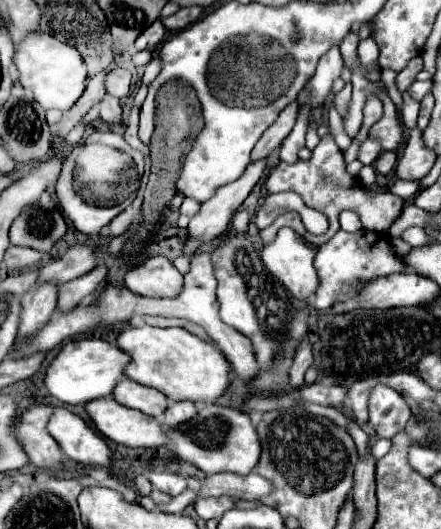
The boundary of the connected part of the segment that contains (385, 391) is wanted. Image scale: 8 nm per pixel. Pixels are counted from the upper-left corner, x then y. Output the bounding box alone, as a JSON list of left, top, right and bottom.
[368,386,410,438]

